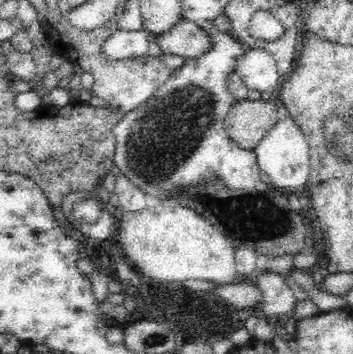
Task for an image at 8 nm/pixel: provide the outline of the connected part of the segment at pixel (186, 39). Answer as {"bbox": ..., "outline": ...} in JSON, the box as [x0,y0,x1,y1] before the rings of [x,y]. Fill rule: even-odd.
{"bbox":[156,18,213,58],"outline":[[[185,18],[179,19],[171,30],[156,35],[156,41],[163,53],[185,58],[197,58],[213,46],[207,31]]]}

